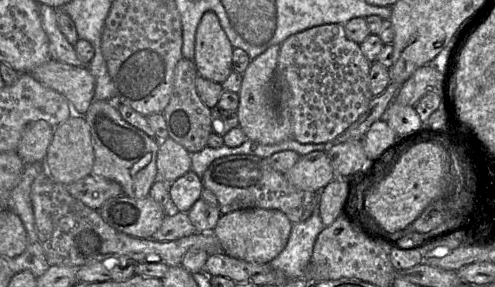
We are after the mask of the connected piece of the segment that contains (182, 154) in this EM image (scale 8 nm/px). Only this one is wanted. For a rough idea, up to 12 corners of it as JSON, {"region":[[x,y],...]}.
{"region":[[172,138],[158,139],[158,177],[171,183],[192,169]]}

